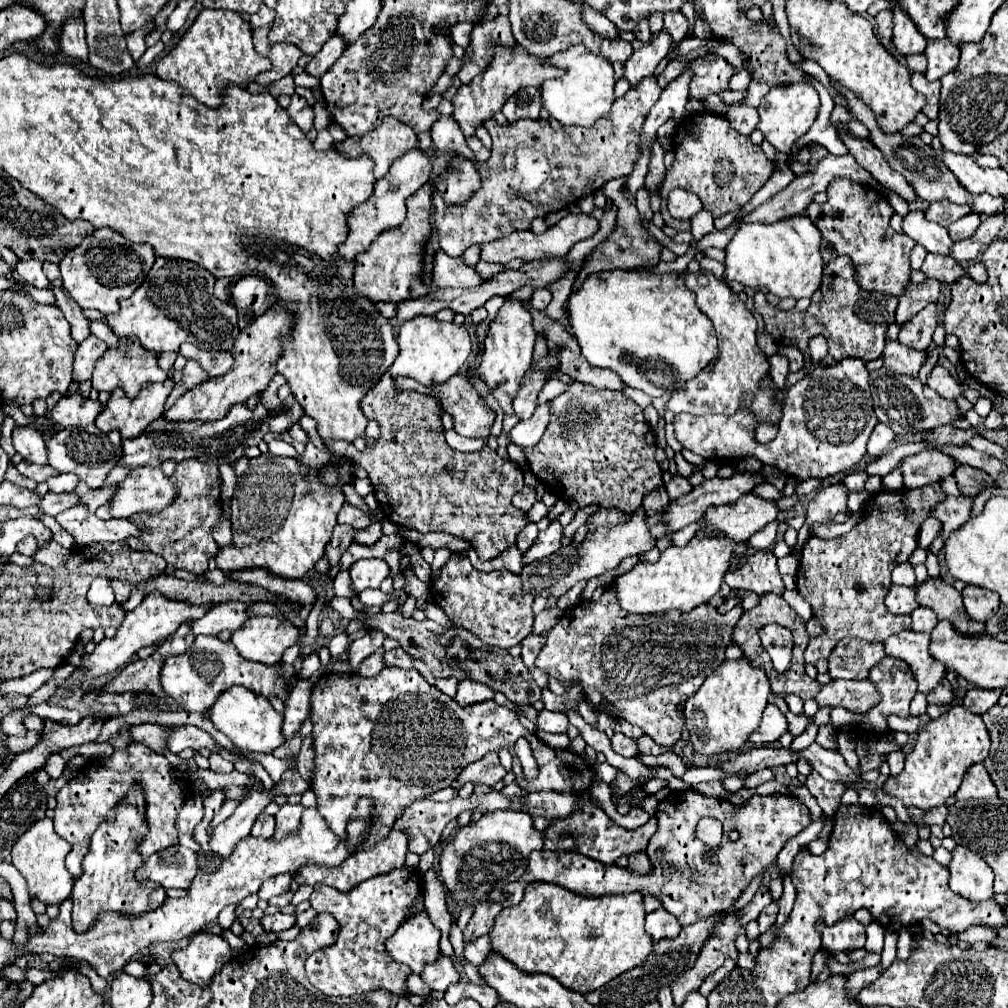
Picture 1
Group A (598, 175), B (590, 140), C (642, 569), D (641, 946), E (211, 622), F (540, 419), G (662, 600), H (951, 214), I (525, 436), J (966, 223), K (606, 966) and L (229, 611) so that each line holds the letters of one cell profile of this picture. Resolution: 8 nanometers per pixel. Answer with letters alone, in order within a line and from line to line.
A B
C G
D K
E L
F I
H
J

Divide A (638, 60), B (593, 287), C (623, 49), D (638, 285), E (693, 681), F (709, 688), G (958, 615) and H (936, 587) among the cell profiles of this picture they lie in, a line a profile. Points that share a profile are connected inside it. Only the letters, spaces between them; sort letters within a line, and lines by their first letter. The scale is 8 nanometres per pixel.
A
B D
C
E
F
G H

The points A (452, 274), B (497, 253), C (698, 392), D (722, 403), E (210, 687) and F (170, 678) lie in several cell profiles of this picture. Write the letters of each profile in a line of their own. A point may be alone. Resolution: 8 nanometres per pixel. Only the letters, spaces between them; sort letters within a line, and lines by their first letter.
A
B
C D
E F

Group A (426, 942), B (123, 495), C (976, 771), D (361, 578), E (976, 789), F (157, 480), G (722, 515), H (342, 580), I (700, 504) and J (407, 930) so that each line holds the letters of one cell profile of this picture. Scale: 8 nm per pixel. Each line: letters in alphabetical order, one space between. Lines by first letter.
A J
B F
C E
D
G
H
I

